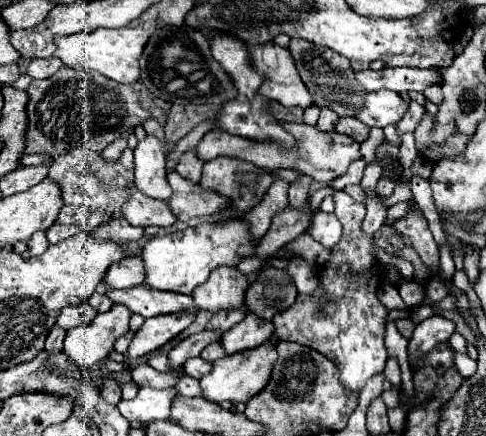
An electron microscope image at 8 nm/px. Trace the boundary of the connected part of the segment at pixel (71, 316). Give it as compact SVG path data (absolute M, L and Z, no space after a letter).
M89 303L71 305L71 307L65 307L65 309L61 311L61 315L57 317L57 325L69 331L69 329L75 329L75 327L91 321L95 315L97 315L97 311L95 311Z

